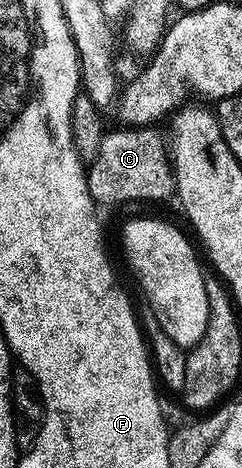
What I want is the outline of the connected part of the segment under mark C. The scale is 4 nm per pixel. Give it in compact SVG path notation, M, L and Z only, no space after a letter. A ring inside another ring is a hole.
M151 126L139 129L109 130L104 136L98 153L87 168L88 192L97 205L104 203L128 203L131 199L168 199L174 195L174 171L170 166L170 155L166 150L166 139Z

